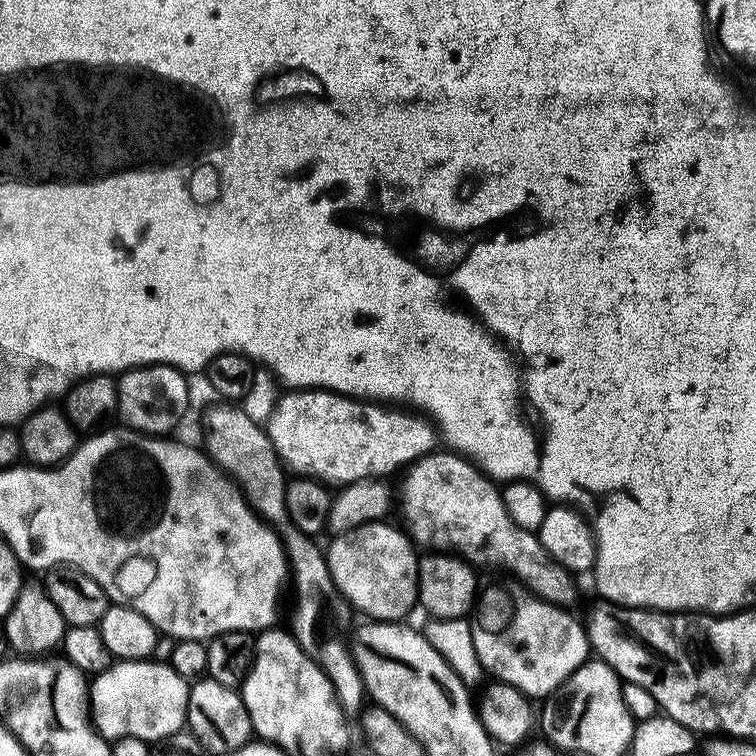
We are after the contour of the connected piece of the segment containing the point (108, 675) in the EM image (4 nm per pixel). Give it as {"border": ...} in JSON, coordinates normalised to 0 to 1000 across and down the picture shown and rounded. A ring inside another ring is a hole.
{"border":[[[205,872],[160,873],[149,876],[119,905],[122,956],[139,979],[147,981],[163,974],[210,981],[239,967],[249,951],[250,901],[228,885],[226,877]]]}

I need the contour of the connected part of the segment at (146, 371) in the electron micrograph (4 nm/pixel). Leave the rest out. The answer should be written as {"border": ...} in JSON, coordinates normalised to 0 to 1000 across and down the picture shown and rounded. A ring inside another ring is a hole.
{"border":[[[197,481],[157,493],[153,503],[153,542],[157,554],[164,554],[160,557],[176,571],[209,578],[226,573],[222,570],[235,565],[238,554],[249,545],[249,503],[245,493],[222,481]]]}

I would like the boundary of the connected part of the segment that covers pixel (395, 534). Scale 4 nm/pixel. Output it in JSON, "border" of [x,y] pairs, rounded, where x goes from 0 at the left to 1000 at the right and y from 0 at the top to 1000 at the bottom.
{"border":[[[513,690],[480,693],[462,704],[440,708],[439,721],[431,725],[442,775],[472,811],[483,810],[487,813],[483,816],[497,823],[533,821],[534,813],[552,803],[556,791],[553,730],[549,730],[546,716],[525,698],[517,698]]]}

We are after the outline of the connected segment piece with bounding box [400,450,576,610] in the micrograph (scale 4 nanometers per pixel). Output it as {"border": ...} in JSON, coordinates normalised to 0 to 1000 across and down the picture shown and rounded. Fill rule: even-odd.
{"border":[[[573,595],[565,603],[538,615],[529,640],[529,677],[534,681],[533,697],[538,708],[552,721],[562,720],[562,726],[581,728],[587,733],[602,733],[626,749],[640,751],[668,751],[673,763],[692,772],[705,788],[728,796],[739,804],[761,806],[762,772],[758,758],[743,750],[717,722],[713,708],[690,701],[669,680],[669,664],[665,649],[647,631],[642,630],[622,608],[597,597]]]}

